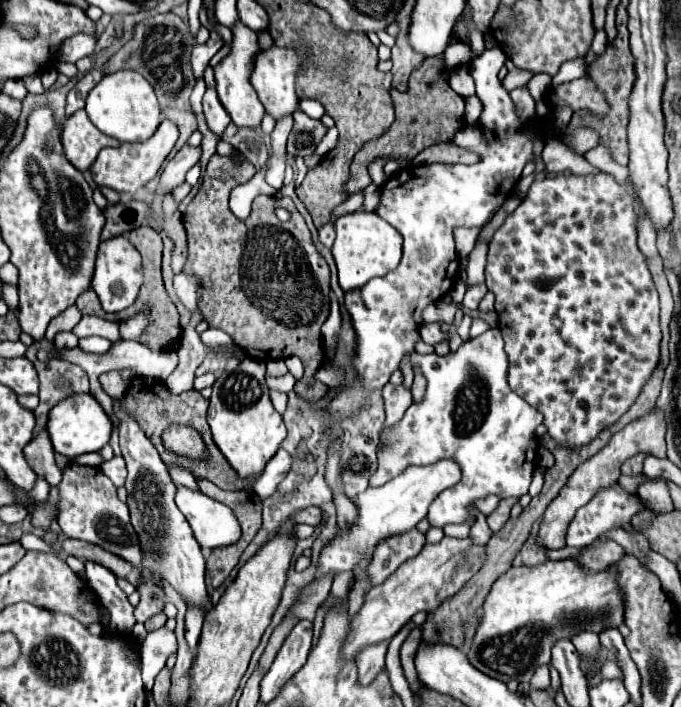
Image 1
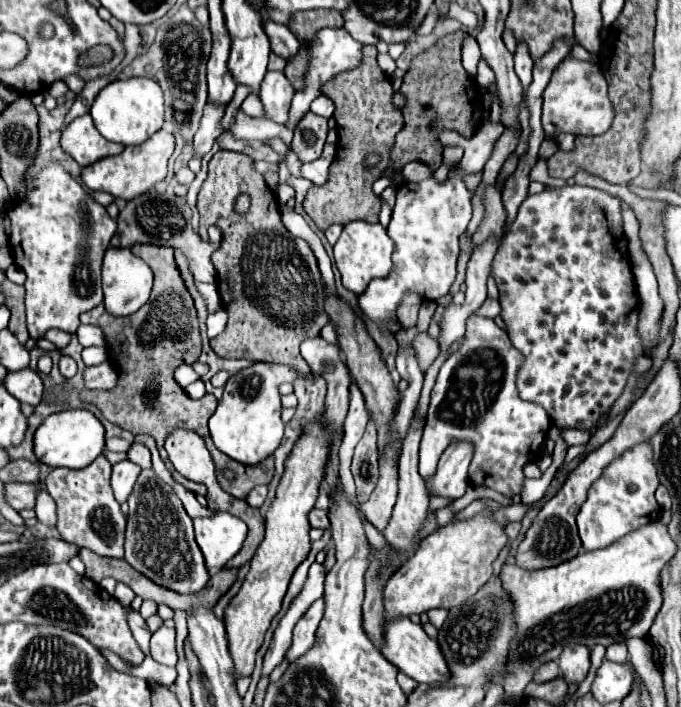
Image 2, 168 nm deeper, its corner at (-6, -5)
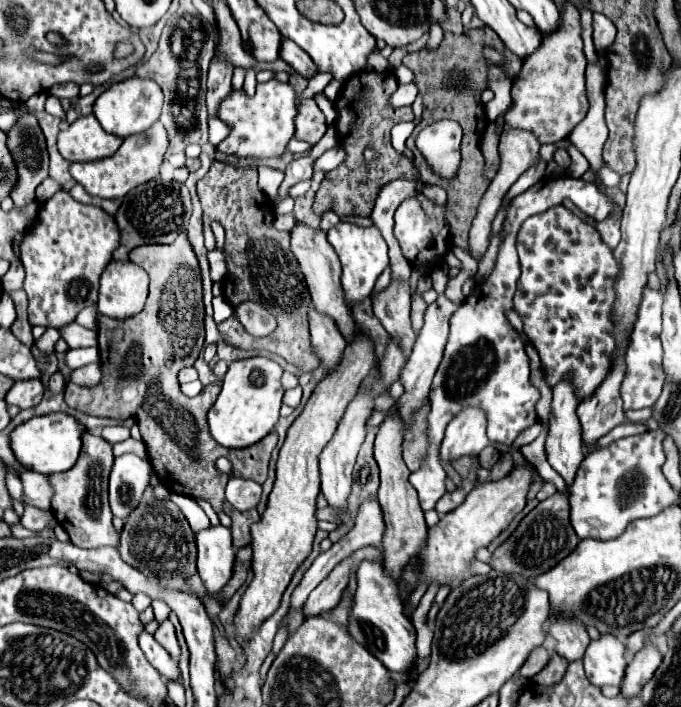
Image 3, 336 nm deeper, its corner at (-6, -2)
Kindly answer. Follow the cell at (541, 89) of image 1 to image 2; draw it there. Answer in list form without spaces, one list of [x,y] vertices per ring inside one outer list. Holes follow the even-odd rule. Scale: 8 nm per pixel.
[[[468,150],[456,170],[448,174],[444,182],[436,178],[426,178],[424,182],[402,182],[396,192],[396,206],[392,220],[388,224],[388,234],[396,242],[394,250],[394,272],[388,278],[376,278],[368,284],[366,292],[358,296],[358,308],[368,316],[382,332],[388,330],[388,318],[396,318],[396,310],[404,300],[404,294],[418,294],[426,302],[436,302],[446,296],[454,276],[456,276],[456,258],[458,258],[458,240],[466,232],[466,226],[472,218],[472,194],[466,188],[464,176],[478,174],[484,170],[484,164],[468,162]]]

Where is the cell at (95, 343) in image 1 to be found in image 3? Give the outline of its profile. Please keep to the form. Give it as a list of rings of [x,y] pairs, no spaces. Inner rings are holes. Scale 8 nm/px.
[[[86,347],[86,349],[70,349],[66,353],[66,365],[70,369],[80,369],[88,363],[96,363],[98,361],[98,347]]]

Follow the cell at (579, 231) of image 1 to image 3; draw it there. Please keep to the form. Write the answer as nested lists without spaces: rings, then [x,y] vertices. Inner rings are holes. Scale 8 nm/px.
[[[564,205],[528,217],[522,223],[522,229],[518,233],[518,255],[520,255],[522,275],[514,297],[514,311],[524,321],[524,335],[534,343],[542,359],[542,365],[548,375],[546,377],[548,385],[554,387],[566,373],[570,373],[576,397],[582,401],[600,387],[612,365],[610,357],[616,343],[612,337],[610,313],[616,297],[614,283],[620,265],[614,259],[612,249],[600,241],[596,227],[578,219]]]

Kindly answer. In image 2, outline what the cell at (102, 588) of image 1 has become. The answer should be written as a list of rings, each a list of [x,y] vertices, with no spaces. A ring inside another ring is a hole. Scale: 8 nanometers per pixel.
[[[128,610],[128,626],[130,626],[130,630],[132,630],[132,634],[134,634],[134,638],[136,638],[136,642],[140,644],[140,648],[144,650],[144,654],[148,654],[148,642],[150,642],[150,630],[148,630],[148,626],[146,626],[146,622],[142,620],[142,616],[140,616],[140,612],[138,610]]]

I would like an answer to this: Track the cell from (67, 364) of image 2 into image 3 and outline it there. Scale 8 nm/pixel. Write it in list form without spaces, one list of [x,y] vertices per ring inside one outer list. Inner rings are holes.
[[[58,371],[58,373],[54,373],[54,375],[50,377],[50,381],[48,381],[46,389],[48,389],[50,393],[62,393],[62,391],[64,391],[64,385],[66,385],[64,375]]]

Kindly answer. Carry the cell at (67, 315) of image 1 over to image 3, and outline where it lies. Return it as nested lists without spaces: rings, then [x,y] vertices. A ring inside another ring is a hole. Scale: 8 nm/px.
[[[46,329],[46,333],[40,337],[40,339],[36,339],[36,347],[44,353],[44,355],[50,355],[50,353],[54,353],[54,345],[56,345],[56,341],[60,339],[60,333],[56,331],[56,329]]]

